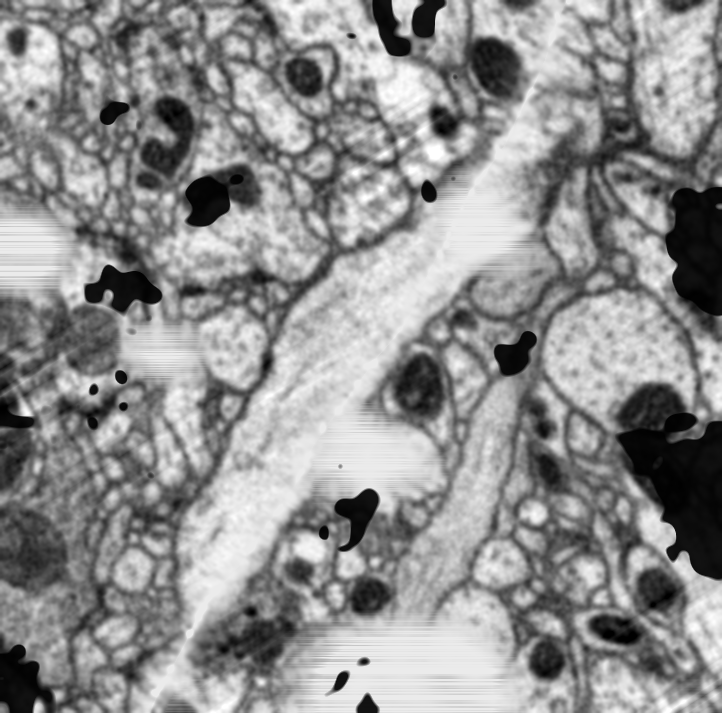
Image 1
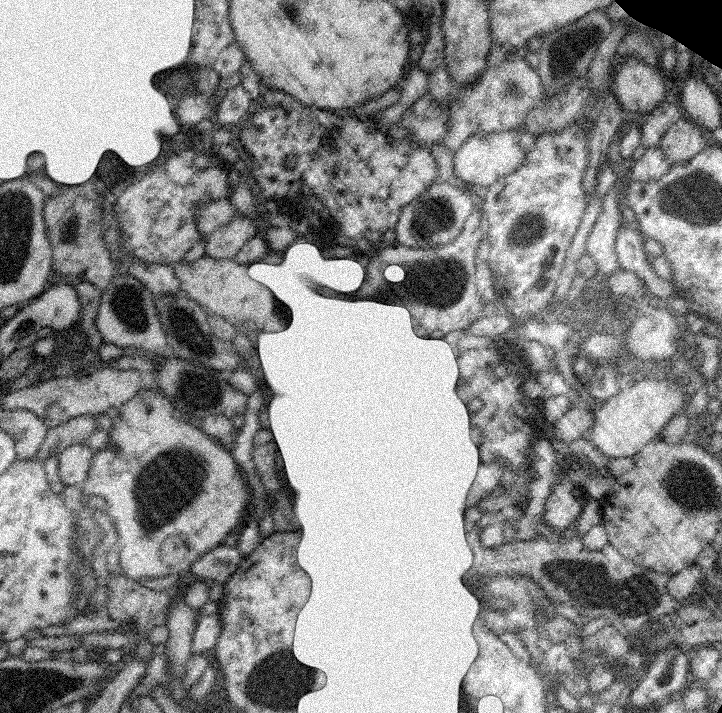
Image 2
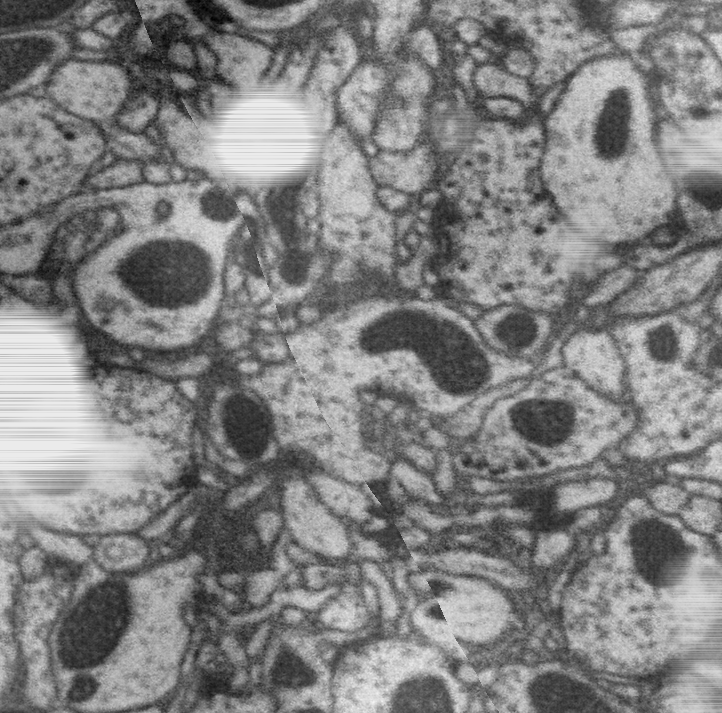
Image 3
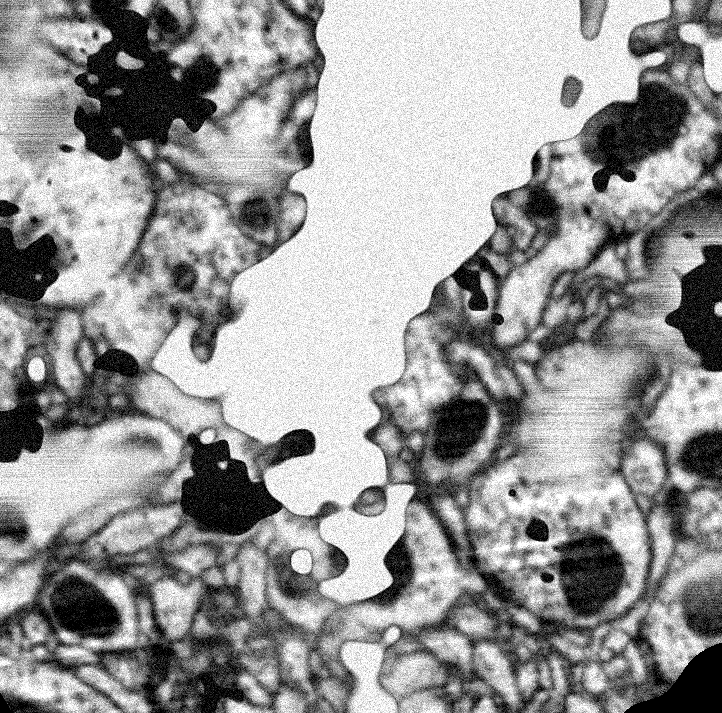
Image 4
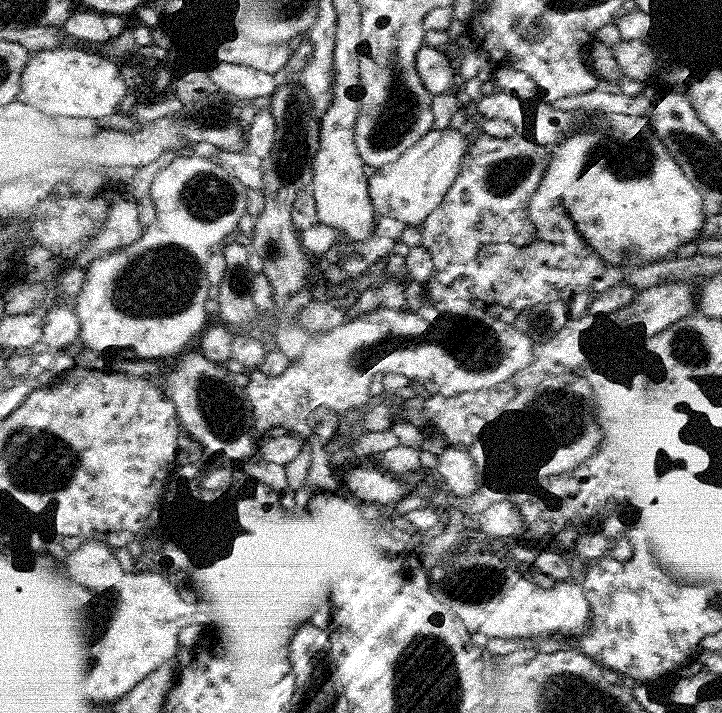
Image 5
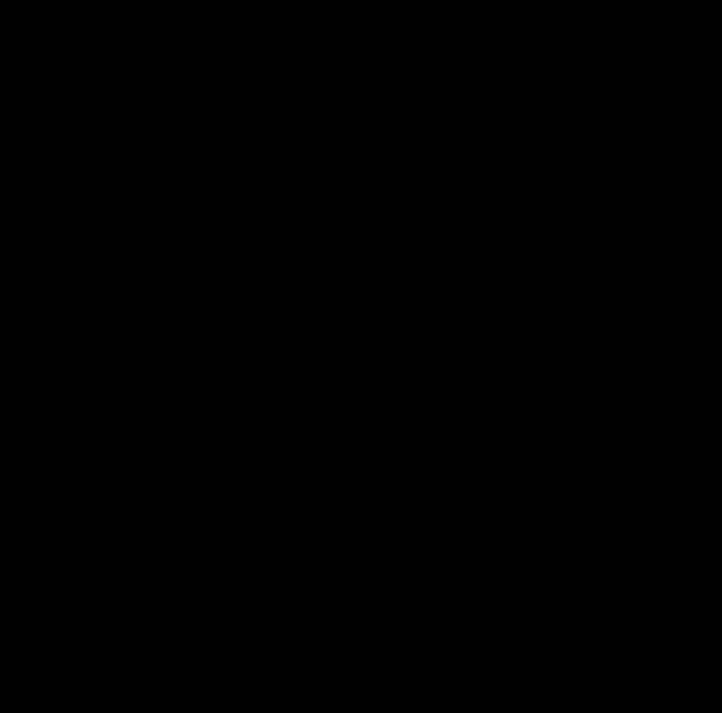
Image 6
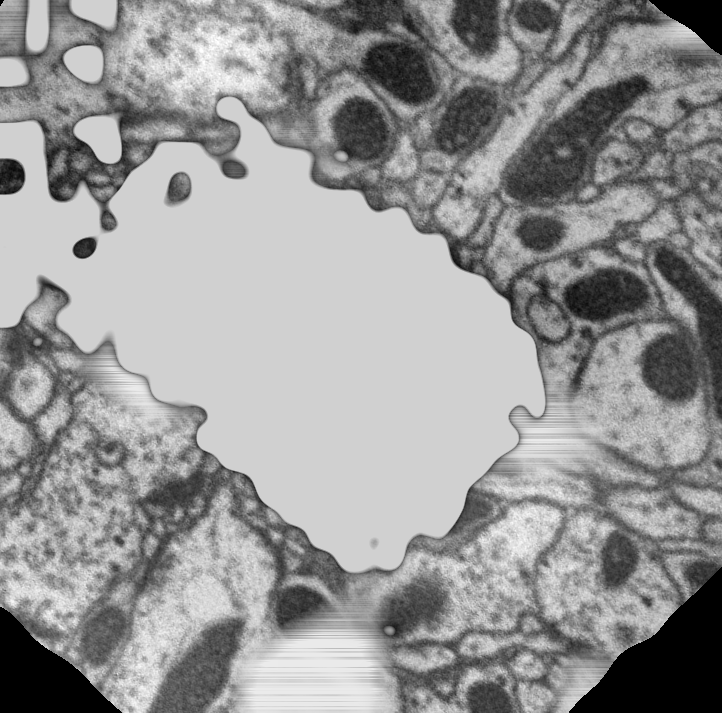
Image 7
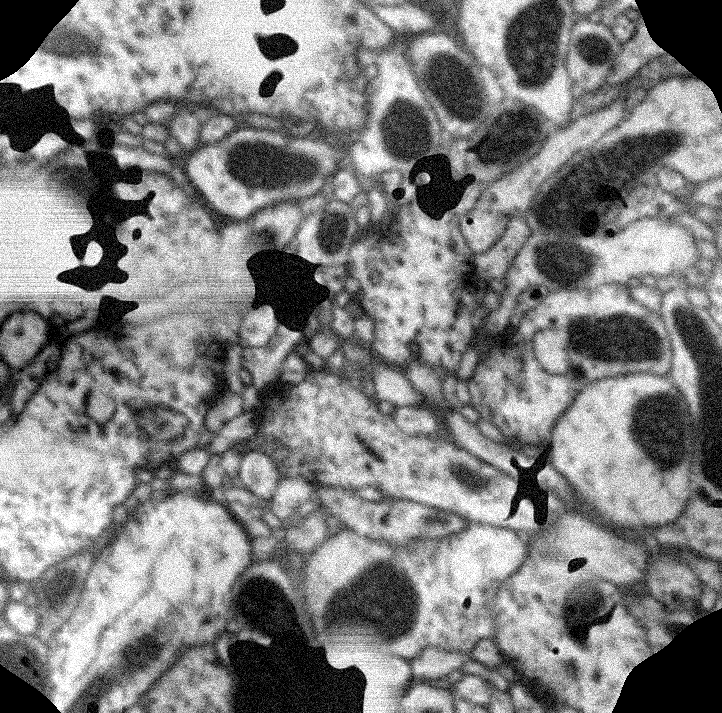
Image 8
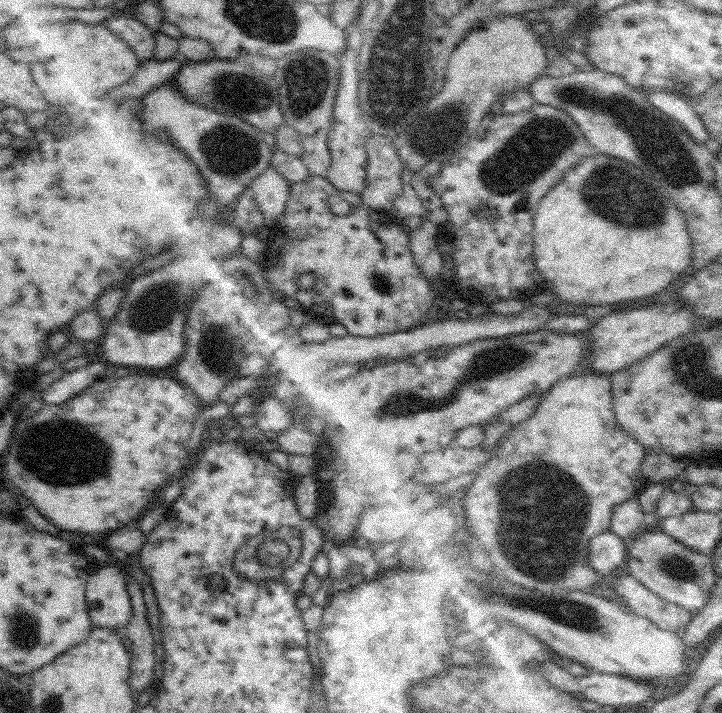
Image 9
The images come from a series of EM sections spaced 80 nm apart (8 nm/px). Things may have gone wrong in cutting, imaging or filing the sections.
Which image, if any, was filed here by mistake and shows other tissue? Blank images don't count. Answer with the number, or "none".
1

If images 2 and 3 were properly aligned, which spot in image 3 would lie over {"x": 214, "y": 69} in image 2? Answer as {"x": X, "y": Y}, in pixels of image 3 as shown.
{"x": 528, "y": 72}

